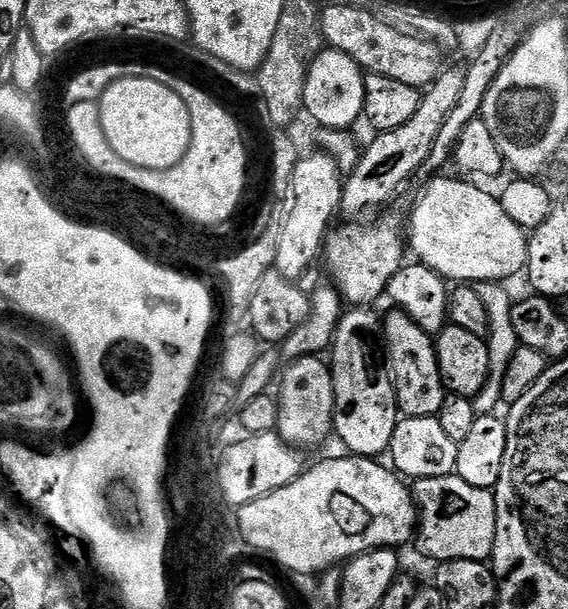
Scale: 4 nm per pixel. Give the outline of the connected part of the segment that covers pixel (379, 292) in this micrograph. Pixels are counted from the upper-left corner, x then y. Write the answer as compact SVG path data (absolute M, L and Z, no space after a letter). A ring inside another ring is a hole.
M384 216L380 224L356 224L360 222L344 222L341 228L333 227L328 235L324 237L324 247L322 249L322 264L328 267L328 272L332 275L331 283L337 293L349 305L352 306L372 306L379 296L385 295L390 278L405 263L406 244L402 239L402 220L396 216Z

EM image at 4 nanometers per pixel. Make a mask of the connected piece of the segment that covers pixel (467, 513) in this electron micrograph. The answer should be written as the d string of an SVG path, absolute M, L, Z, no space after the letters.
M461 476L422 478L411 485L416 501L418 531L414 544L424 556L435 562L445 560L487 561L492 555L492 539L496 533L496 498L489 489L470 486Z

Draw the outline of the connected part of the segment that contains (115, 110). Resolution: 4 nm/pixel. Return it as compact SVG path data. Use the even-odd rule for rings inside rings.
M128 74L124 80L115 80L105 88L98 97L98 111L100 114L100 129L104 132L106 142L126 162L130 162L135 168L169 168L180 160L185 153L189 142L189 114L188 107L162 82L154 82L145 76L133 76Z

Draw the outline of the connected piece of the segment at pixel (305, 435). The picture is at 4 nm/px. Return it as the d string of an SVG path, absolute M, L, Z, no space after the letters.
M319 355L299 357L297 360L285 363L278 376L280 396L275 397L277 410L275 431L285 444L300 450L322 443L333 431L332 373L329 365L325 361L323 364L320 360L322 359Z

